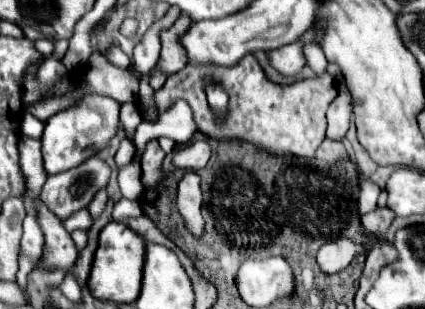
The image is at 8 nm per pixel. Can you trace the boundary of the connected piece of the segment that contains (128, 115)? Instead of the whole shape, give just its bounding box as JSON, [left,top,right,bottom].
[119,102,141,162]

